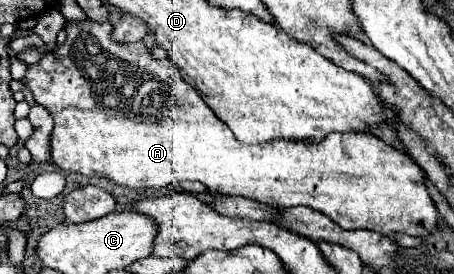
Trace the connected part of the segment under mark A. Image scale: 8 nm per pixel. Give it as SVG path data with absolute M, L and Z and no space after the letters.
M90 18L80 20L80 22L66 22L66 42L52 50L46 52L36 64L30 64L22 82L30 88L30 92L34 94L34 100L38 104L44 104L50 114L54 116L54 130L50 136L50 148L52 148L52 160L63 171L84 174L84 176L104 176L120 186L128 186L134 190L140 188L164 188L166 184L172 182L184 182L184 180L198 180L202 182L208 192L212 194L228 194L228 196L244 196L244 198L252 198L256 202L268 204L268 206L282 206L282 208L290 208L290 206L310 206L312 210L320 210L322 214L326 214L328 218L332 218L332 222L336 222L340 228L344 230L374 230L378 234L388 234L388 238L392 242L396 242L398 234L408 234L408 236L420 236L426 238L430 234L434 234L438 230L438 210L428 194L426 188L426 176L424 170L402 150L386 144L384 140L372 136L372 134L356 134L356 132L332 132L328 134L324 140L320 142L268 142L268 144L252 144L246 146L242 142L236 142L236 136L232 134L232 130L228 130L228 126L224 126L224 122L220 122L220 118L216 118L216 114L210 110L210 106L200 98L200 94L196 94L196 90L186 84L186 80L182 78L180 70L176 70L176 64L166 58L166 60L154 60L150 56L150 50L142 44L142 42L134 42L134 44L116 44L110 40L110 32L113 30L111 22L92 22Z

